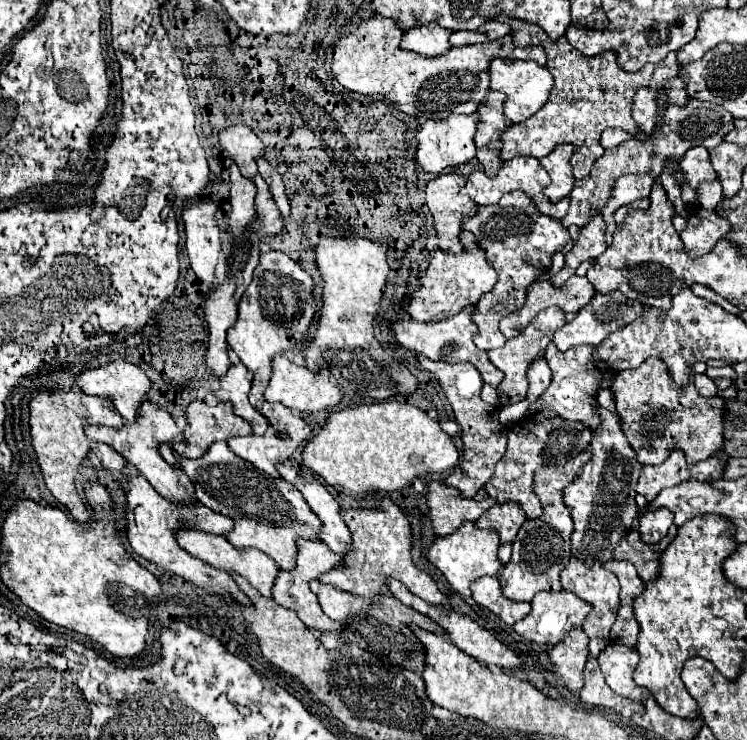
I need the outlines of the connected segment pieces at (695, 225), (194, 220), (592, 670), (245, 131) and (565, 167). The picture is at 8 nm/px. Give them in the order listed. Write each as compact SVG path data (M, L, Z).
M691 209L687 219L687 229L681 233L685 251L689 257L697 259L703 257L717 245L719 239L723 239L731 231L731 225L727 219L719 217L715 211L707 209Z
M213 203L191 205L183 213L183 221L191 269L203 283L211 285L215 279L215 267L219 263L221 253L219 227L215 221L215 205Z
M589 657L585 665L585 685L579 693L579 699L587 705L593 707L603 707L603 709L613 709L621 713L623 717L631 717L633 713L643 713L645 707L637 701L629 701L625 697L617 697L609 685L603 679L603 673L597 665L597 657Z
M231 125L219 133L223 149L239 165L243 177L253 179L257 175L257 159L263 157L261 139L247 125Z
M563 143L557 145L557 149L553 149L549 155L539 159L539 163L545 167L545 171L551 177L551 185L545 189L545 195L549 197L551 203L557 203L573 189L573 181L575 181L573 167L571 167L573 151L575 151L573 145Z

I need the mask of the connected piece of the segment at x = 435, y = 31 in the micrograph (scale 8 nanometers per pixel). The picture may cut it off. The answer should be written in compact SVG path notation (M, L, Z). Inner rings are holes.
M435 22L429 23L428 26L417 25L403 35L401 47L425 57L437 57L451 49L449 45L451 33L453 33L451 29L442 28Z

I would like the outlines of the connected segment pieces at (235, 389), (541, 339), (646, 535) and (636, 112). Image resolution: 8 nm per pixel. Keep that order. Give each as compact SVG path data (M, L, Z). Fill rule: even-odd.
M231 365L229 371L219 379L221 387L215 393L215 397L219 401L231 401L233 403L233 411L235 415L243 417L245 421L251 423L253 433L261 435L265 433L269 421L263 417L263 413L259 413L251 403L249 403L249 391L251 391L251 381L253 381L253 373L245 369L245 365Z
M545 309L543 313L539 313L523 331L521 335L509 339L505 343L505 347L501 349L493 349L489 351L489 359L491 363L501 369L505 373L505 379L501 381L499 385L499 399L501 399L501 405L511 405L511 403L517 403L517 401L523 401L525 395L527 395L527 369L529 365L535 361L535 359L541 359L545 355L545 347L553 341L553 333L557 329L561 329L565 325L565 311L563 309Z
M657 509L657 511L643 511L639 517L639 533L645 543L659 543L667 529L673 523L673 513L669 509Z
M643 87L637 91L633 101L633 119L637 121L641 133L649 135L655 129L657 107L655 107L655 91L651 87Z

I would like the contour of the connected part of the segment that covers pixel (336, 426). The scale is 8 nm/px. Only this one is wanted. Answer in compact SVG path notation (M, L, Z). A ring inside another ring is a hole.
M377 403L329 415L323 429L303 449L303 463L335 491L365 499L377 491L403 491L415 477L455 469L459 451L453 439L425 411L405 403Z

